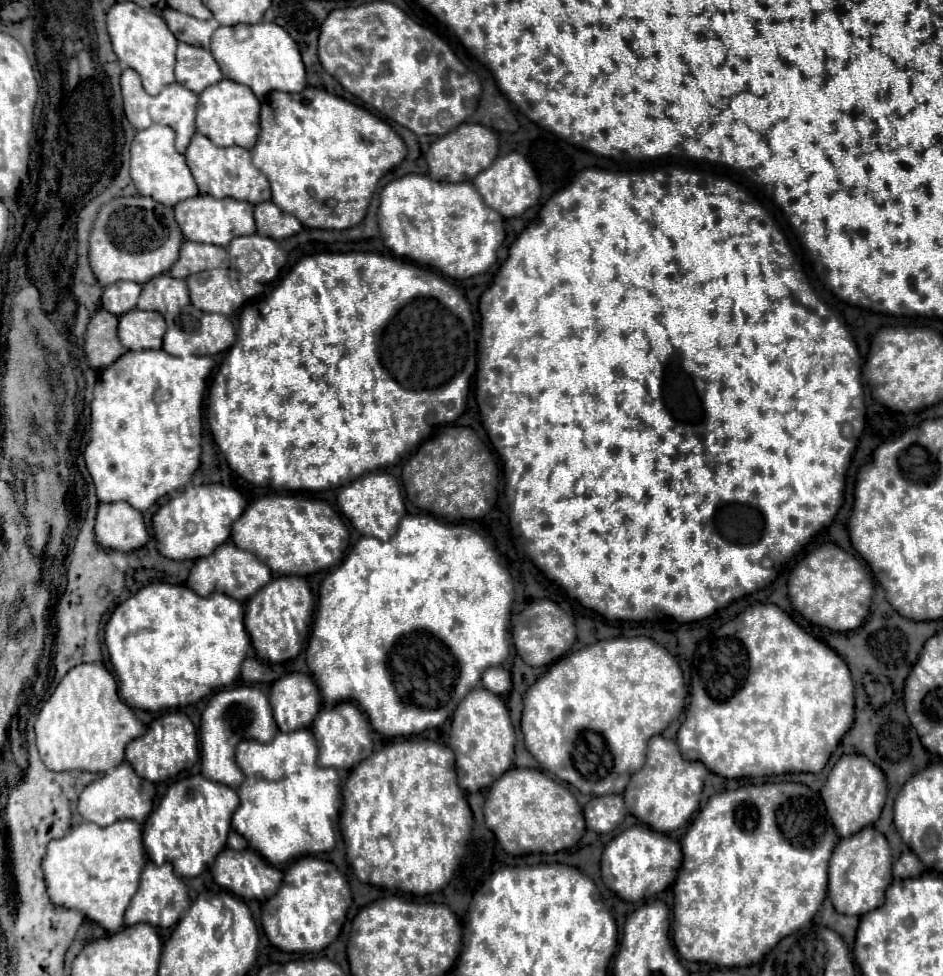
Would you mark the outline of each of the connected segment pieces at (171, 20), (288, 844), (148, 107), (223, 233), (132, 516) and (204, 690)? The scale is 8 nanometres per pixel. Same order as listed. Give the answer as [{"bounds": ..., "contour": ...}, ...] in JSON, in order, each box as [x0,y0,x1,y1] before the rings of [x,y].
[{"bounds":[162,8,216,48],"contour":[[[166,8],[162,16],[164,16],[168,28],[172,30],[172,34],[178,38],[178,42],[200,46],[200,48],[210,46],[210,36],[216,30],[216,22],[198,20],[188,14],[182,14],[178,10],[172,10],[172,8]]]},{"bounds":[232,728,340,866],"contour":[[[306,728],[278,732],[270,744],[246,740],[236,748],[236,764],[244,774],[244,782],[238,788],[240,806],[232,816],[232,828],[272,866],[304,854],[330,852],[336,844],[334,824],[340,810],[340,780],[334,768],[322,768],[316,760],[316,740]]]},{"bounds":[120,70,198,154],"contour":[[[124,70],[122,78],[120,78],[120,84],[122,84],[122,98],[124,98],[124,110],[126,110],[128,122],[136,130],[150,128],[152,124],[170,126],[176,132],[176,150],[180,154],[184,154],[186,146],[190,144],[192,134],[196,132],[194,116],[196,116],[198,96],[194,92],[186,90],[184,86],[176,84],[176,82],[170,84],[170,86],[164,86],[158,96],[150,96],[150,94],[146,94],[146,90],[144,90],[144,86],[142,86],[142,82],[140,82],[140,78],[138,78],[138,74],[134,70]]]},{"bounds":[174,194,256,246],"contour":[[[208,194],[188,198],[188,200],[174,206],[176,222],[178,222],[186,240],[202,242],[202,244],[216,244],[216,246],[228,246],[228,242],[236,236],[254,234],[256,226],[254,226],[252,212],[254,212],[254,206],[248,204],[248,202],[238,202],[238,200],[232,200],[232,198],[216,200]]]},{"bounds":[94,502,150,552],"contour":[[[126,502],[100,504],[94,534],[104,550],[116,552],[136,552],[150,540],[142,514]]]},{"bounds":[104,581,250,712],"contour":[[[160,581],[140,588],[112,612],[106,624],[104,642],[118,676],[118,695],[130,708],[148,712],[196,704],[204,696],[230,686],[238,678],[240,664],[250,650],[250,636],[244,628],[244,608],[238,600],[224,594],[202,598],[188,586],[172,586]]]}]

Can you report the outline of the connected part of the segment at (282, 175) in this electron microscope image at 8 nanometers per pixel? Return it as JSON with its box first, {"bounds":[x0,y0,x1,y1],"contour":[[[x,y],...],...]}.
{"bounds":[250,86,406,230],"contour":[[[306,86],[298,94],[270,92],[266,96],[260,112],[260,138],[250,154],[254,166],[258,166],[258,170],[270,180],[272,202],[278,208],[294,214],[306,228],[344,230],[364,220],[378,180],[404,160],[406,144],[372,112],[322,88]]]}

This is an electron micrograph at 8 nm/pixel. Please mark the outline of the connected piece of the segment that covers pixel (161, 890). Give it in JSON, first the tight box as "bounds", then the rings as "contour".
{"bounds":[124,862,190,928],"contour":[[[148,862],[140,876],[140,888],[132,896],[130,906],[124,914],[124,924],[134,926],[140,922],[146,922],[156,928],[170,928],[180,920],[180,916],[186,912],[188,906],[190,906],[188,888],[182,882],[182,878],[174,874],[174,868],[172,866],[154,866],[154,862]]]}

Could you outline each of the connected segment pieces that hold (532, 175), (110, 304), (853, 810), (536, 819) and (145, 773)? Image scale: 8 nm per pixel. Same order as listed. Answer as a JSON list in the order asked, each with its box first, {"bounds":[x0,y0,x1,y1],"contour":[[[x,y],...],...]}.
[{"bounds":[472,152,540,218],"contour":[[[510,152],[506,156],[498,156],[490,168],[482,170],[472,180],[472,184],[476,186],[476,190],[484,198],[486,206],[490,206],[492,210],[500,212],[504,218],[516,218],[516,216],[524,214],[540,198],[540,180],[538,175],[534,167],[530,166],[530,162],[518,152]]]},{"bounds":[102,280,142,316],"contour":[[[124,280],[114,282],[108,288],[104,288],[102,308],[116,316],[122,316],[128,310],[136,308],[140,292],[142,292],[142,286],[136,282],[124,282]]]},{"bounds":[820,754,886,838],"contour":[[[848,754],[842,756],[828,774],[826,784],[820,790],[820,796],[824,800],[826,812],[830,814],[836,832],[842,838],[848,838],[858,830],[872,826],[878,820],[882,806],[886,802],[886,778],[882,770],[868,758],[862,758],[860,754]]]},{"bounds":[484,768,586,856],"contour":[[[510,768],[490,786],[484,818],[500,846],[512,856],[560,852],[574,846],[586,830],[584,814],[574,794],[544,772],[532,768]]]},{"bounds":[126,712,198,782],"contour":[[[170,712],[160,718],[156,718],[144,736],[132,740],[126,746],[126,760],[134,766],[136,774],[140,778],[146,778],[150,782],[164,782],[178,772],[192,768],[198,762],[198,734],[194,724],[184,712]]]}]

